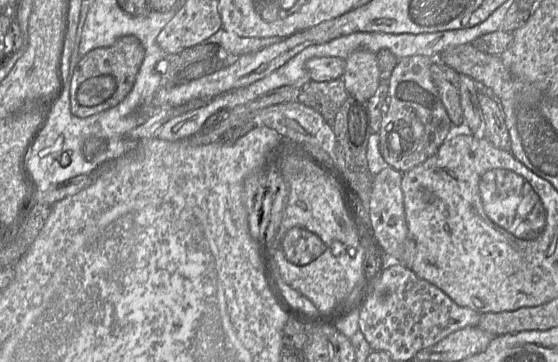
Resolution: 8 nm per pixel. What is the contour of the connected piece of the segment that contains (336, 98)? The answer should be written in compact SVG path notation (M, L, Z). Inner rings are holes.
M338 78L326 82L306 82L300 89L297 101L318 111L332 126L348 96L343 79Z

